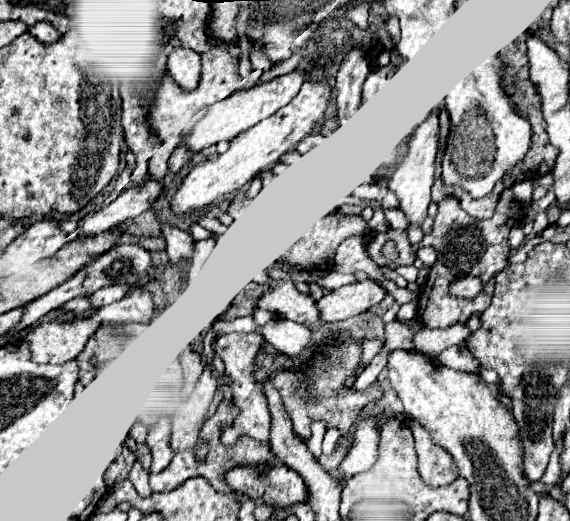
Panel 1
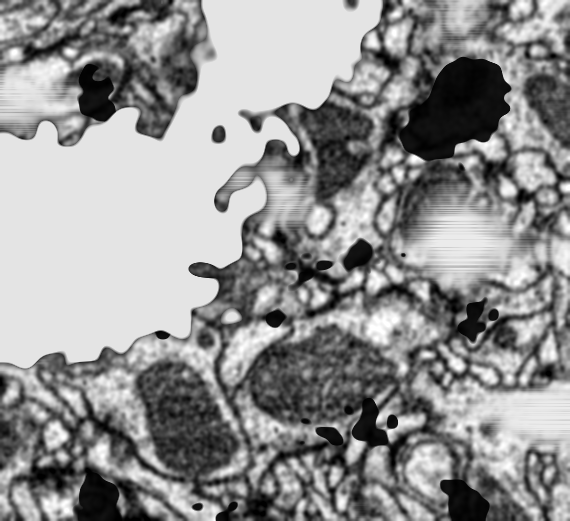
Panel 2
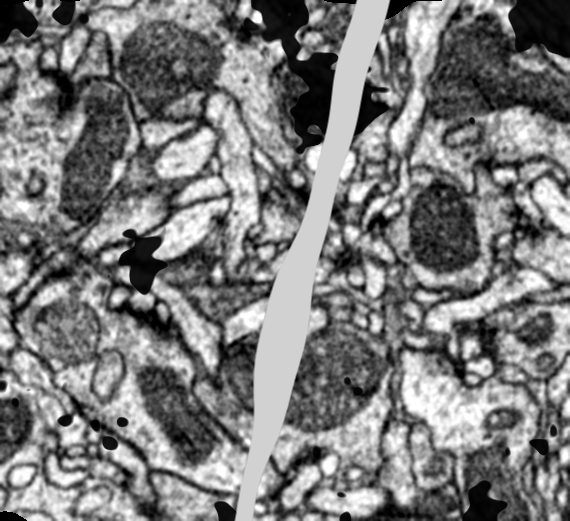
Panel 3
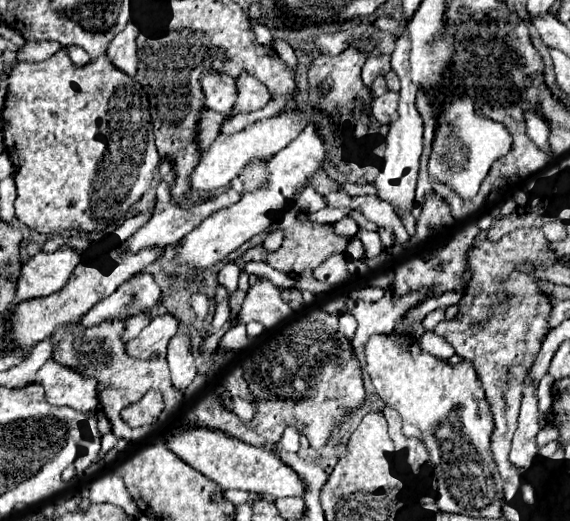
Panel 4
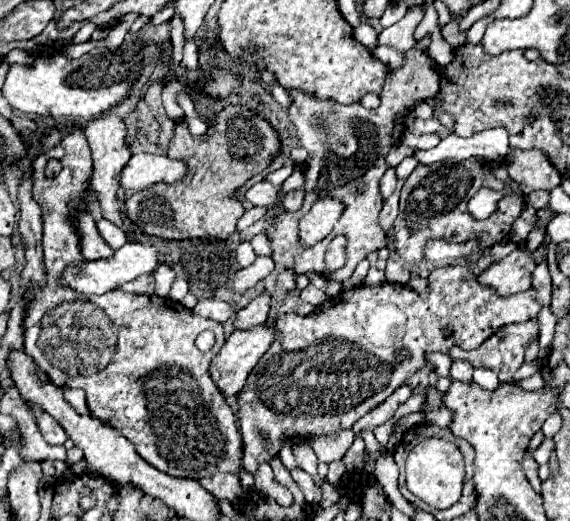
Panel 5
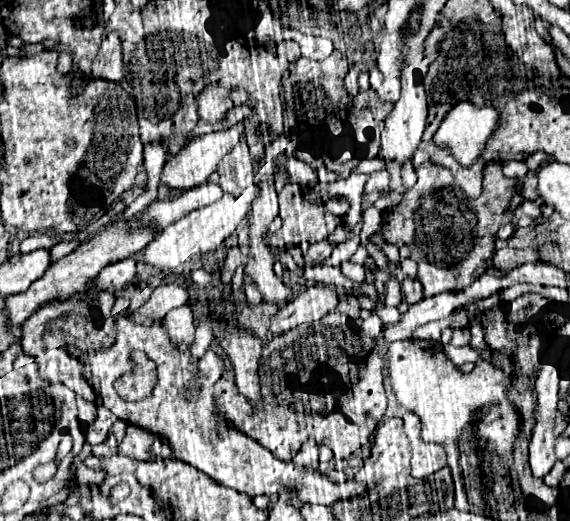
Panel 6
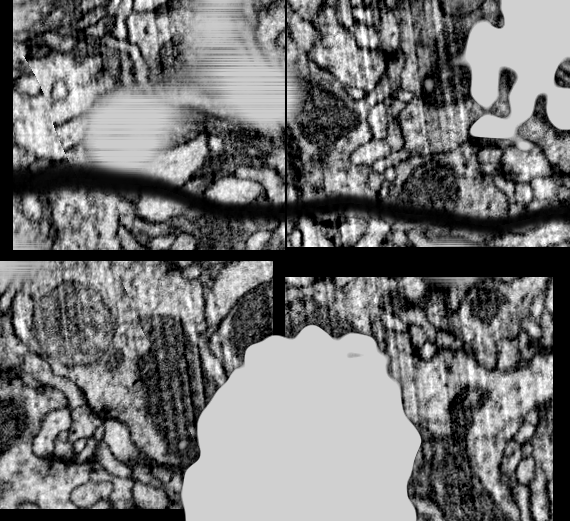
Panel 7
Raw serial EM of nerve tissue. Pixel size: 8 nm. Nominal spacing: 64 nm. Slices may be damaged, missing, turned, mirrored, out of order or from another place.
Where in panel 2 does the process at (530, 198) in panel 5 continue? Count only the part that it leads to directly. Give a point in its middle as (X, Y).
(544, 196)

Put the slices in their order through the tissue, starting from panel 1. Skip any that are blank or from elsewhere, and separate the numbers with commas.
1, 4, 6, 3, 7, 2, 5

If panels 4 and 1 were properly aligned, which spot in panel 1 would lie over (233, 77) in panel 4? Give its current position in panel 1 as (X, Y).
(206, 64)

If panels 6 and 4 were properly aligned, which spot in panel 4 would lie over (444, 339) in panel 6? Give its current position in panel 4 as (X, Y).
(424, 331)

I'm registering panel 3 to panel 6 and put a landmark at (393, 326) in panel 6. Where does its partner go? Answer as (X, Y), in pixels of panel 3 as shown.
(397, 337)

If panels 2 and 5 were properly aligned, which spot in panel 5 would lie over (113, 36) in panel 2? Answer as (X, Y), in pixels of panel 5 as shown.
(113, 36)

